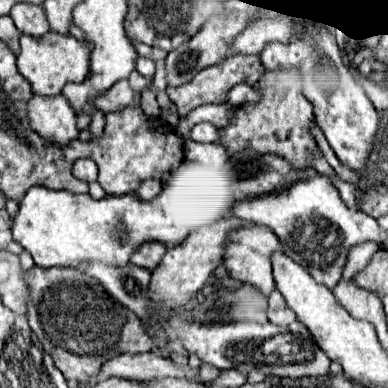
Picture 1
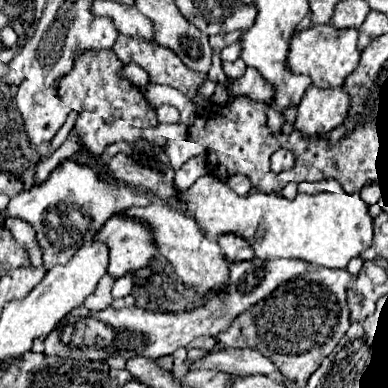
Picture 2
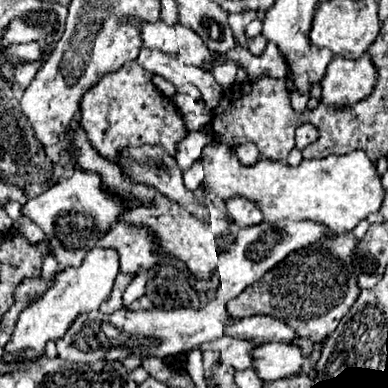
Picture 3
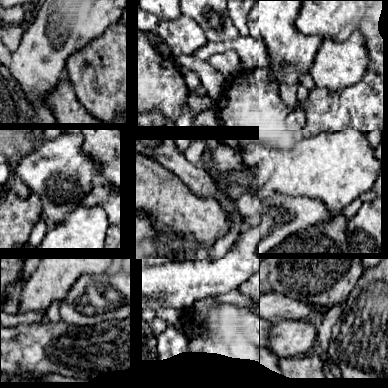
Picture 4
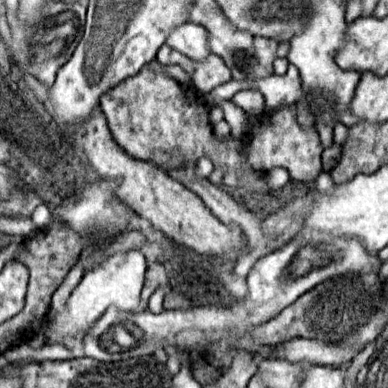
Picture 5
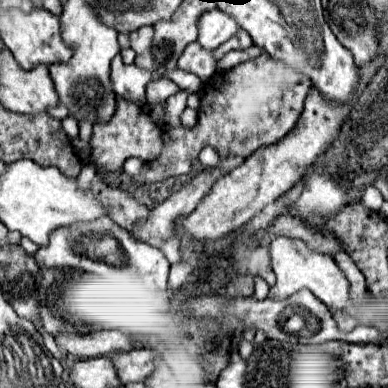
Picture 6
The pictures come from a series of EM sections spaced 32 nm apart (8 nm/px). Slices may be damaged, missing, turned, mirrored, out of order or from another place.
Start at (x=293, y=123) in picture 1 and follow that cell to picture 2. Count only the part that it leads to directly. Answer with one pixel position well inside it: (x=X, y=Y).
(x=94, y=99)

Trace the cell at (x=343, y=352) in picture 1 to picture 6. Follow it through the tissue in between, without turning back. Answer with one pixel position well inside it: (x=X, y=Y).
(x=295, y=268)

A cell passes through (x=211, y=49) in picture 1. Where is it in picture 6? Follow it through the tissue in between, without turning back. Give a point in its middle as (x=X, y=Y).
(x=169, y=38)

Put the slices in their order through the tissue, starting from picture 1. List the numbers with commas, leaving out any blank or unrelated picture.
1, 2, 3, 4, 5, 6

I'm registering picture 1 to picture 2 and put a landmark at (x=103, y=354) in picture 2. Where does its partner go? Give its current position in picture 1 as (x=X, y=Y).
(x=270, y=368)

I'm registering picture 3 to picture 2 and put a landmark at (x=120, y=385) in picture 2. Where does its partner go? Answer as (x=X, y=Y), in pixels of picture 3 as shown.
(x=137, y=387)

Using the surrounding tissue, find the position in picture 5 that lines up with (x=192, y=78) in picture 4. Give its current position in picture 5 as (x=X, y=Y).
(x=215, y=115)

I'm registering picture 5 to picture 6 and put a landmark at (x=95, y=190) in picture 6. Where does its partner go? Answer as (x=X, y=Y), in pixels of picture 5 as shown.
(x=318, y=198)

